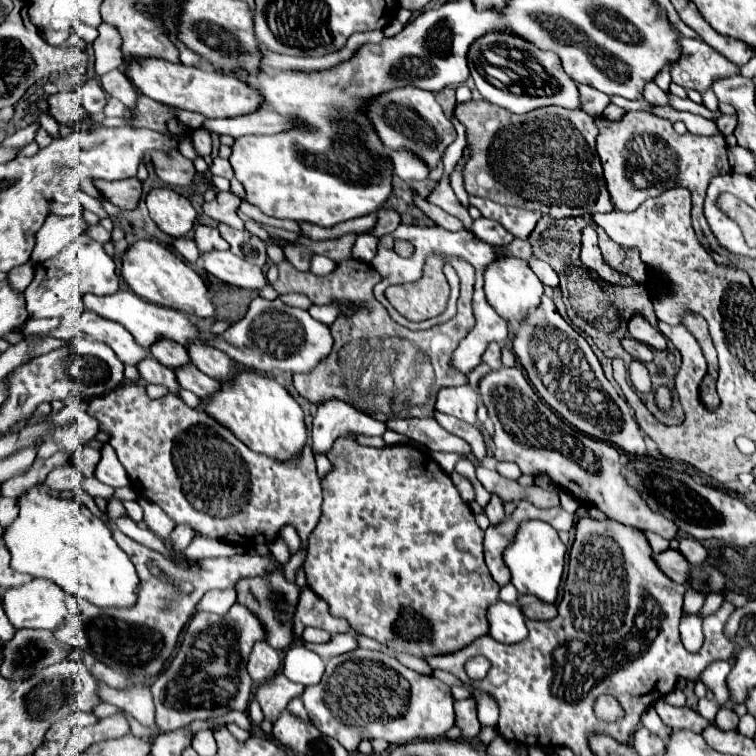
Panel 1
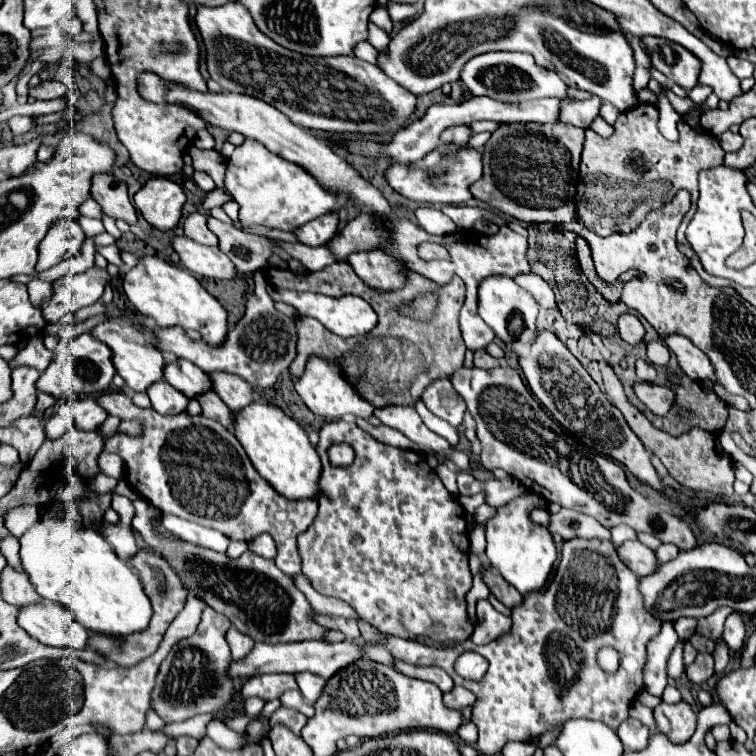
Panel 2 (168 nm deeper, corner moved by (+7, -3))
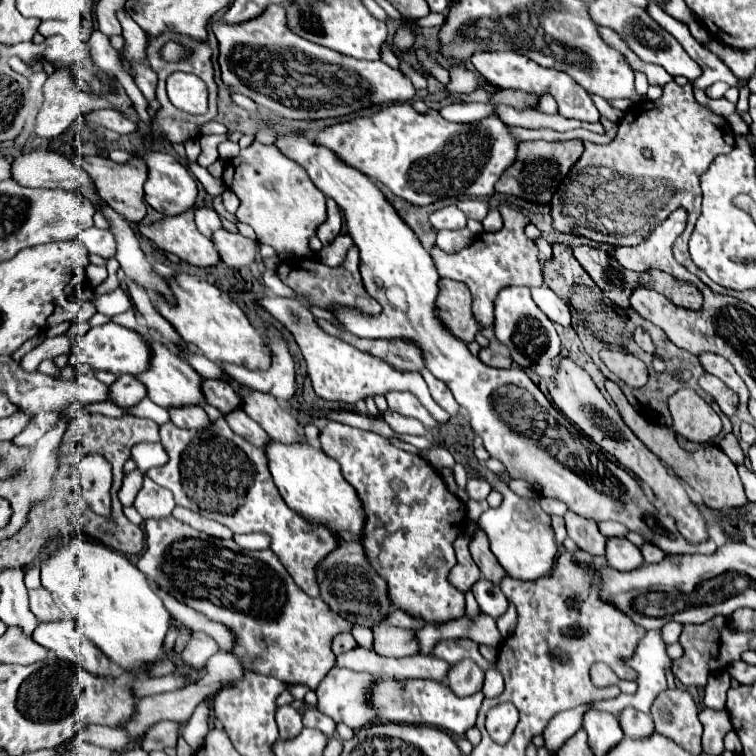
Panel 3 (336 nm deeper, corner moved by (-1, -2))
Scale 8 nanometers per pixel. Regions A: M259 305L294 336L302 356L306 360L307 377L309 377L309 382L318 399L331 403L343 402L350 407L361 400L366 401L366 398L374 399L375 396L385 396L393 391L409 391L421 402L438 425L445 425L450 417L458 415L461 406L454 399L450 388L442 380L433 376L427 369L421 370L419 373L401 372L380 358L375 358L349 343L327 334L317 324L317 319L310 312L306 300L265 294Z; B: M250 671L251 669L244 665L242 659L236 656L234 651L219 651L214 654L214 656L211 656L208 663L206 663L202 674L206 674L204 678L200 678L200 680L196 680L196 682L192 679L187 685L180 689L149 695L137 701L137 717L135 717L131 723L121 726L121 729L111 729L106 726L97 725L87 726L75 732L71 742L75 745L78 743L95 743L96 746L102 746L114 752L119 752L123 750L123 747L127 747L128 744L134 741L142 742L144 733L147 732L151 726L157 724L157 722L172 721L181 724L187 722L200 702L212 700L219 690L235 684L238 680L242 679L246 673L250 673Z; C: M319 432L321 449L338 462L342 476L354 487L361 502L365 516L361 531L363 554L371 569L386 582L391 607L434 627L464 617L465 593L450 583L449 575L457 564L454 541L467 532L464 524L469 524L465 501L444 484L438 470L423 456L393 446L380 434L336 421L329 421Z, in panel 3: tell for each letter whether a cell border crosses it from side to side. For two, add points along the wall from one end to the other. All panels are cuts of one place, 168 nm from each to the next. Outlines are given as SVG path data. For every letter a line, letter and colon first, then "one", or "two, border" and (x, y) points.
A: two, border (418, 373), (425, 381), (431, 397), (450, 416)
B: one
C: one

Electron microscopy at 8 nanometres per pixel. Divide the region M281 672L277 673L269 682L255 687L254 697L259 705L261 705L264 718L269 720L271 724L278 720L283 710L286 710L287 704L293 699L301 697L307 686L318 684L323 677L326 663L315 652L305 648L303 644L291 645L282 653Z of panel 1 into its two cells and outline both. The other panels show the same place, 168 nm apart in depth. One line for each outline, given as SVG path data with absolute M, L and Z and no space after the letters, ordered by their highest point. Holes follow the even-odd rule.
M303 644L291 645L282 656L281 672L288 680L307 687L318 684L323 677L325 661Z
M282 672L277 673L269 682L255 687L254 697L261 705L264 718L271 724L278 720L283 710L286 710L287 704L293 699L301 697L305 686L296 684L288 680Z

